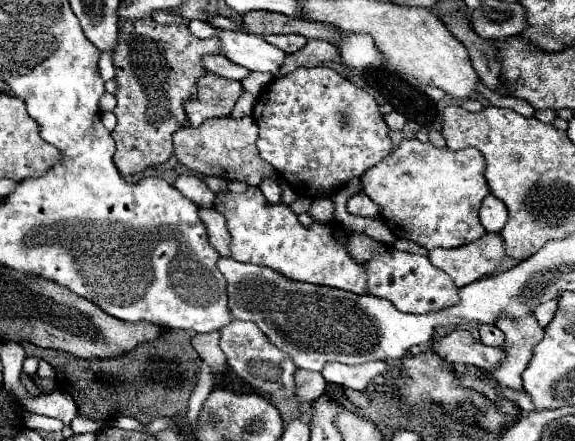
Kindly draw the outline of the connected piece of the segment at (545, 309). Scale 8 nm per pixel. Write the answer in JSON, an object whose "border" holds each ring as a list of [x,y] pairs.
{"border":[[[549,300],[549,302],[545,302],[545,304],[539,304],[537,308],[535,308],[535,318],[537,318],[537,322],[539,322],[539,326],[541,328],[545,328],[551,320],[553,320],[553,316],[555,316],[555,310],[557,310],[557,300]]]}

